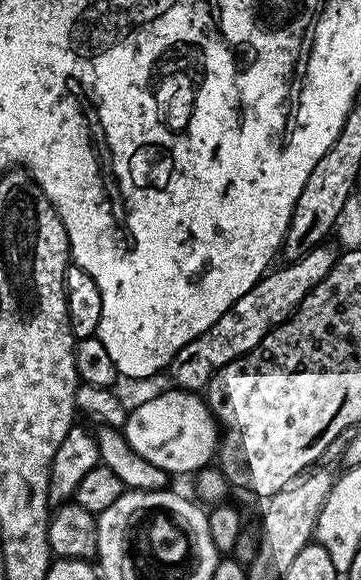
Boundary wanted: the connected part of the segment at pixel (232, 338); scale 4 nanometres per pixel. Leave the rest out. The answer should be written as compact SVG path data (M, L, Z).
M330 245L313 247L303 259L287 262L287 267L263 275L261 281L252 285L252 289L248 289L248 293L244 293L244 297L240 297L240 301L236 301L236 305L232 305L228 313L220 317L220 321L216 321L216 325L212 325L203 335L184 345L180 353L176 353L168 368L169 382L183 391L201 392L211 377L224 369L224 365L256 349L256 345L260 345L260 341L264 341L272 329L290 318L302 306L308 293L312 293L312 289L316 289L316 285L328 277L338 256L339 252L333 251Z

